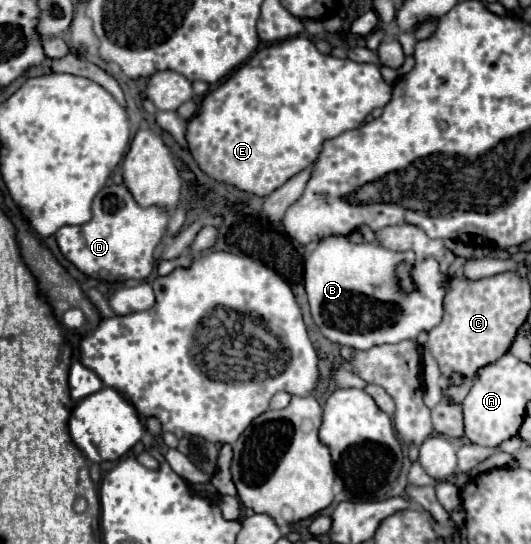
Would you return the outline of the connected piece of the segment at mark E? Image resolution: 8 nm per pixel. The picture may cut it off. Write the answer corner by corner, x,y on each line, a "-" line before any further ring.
294,36
260,48
216,90
208,92
198,114
188,122
186,140
200,170
208,176
248,194
268,196
292,176
314,164
326,140
358,128
374,108
384,108
390,96
392,86
384,82
378,66
322,54
312,40

